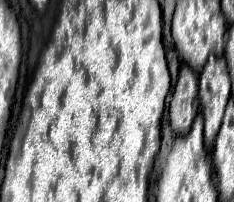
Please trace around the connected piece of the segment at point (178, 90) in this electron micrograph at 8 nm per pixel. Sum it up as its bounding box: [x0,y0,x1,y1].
[170,66,198,134]

